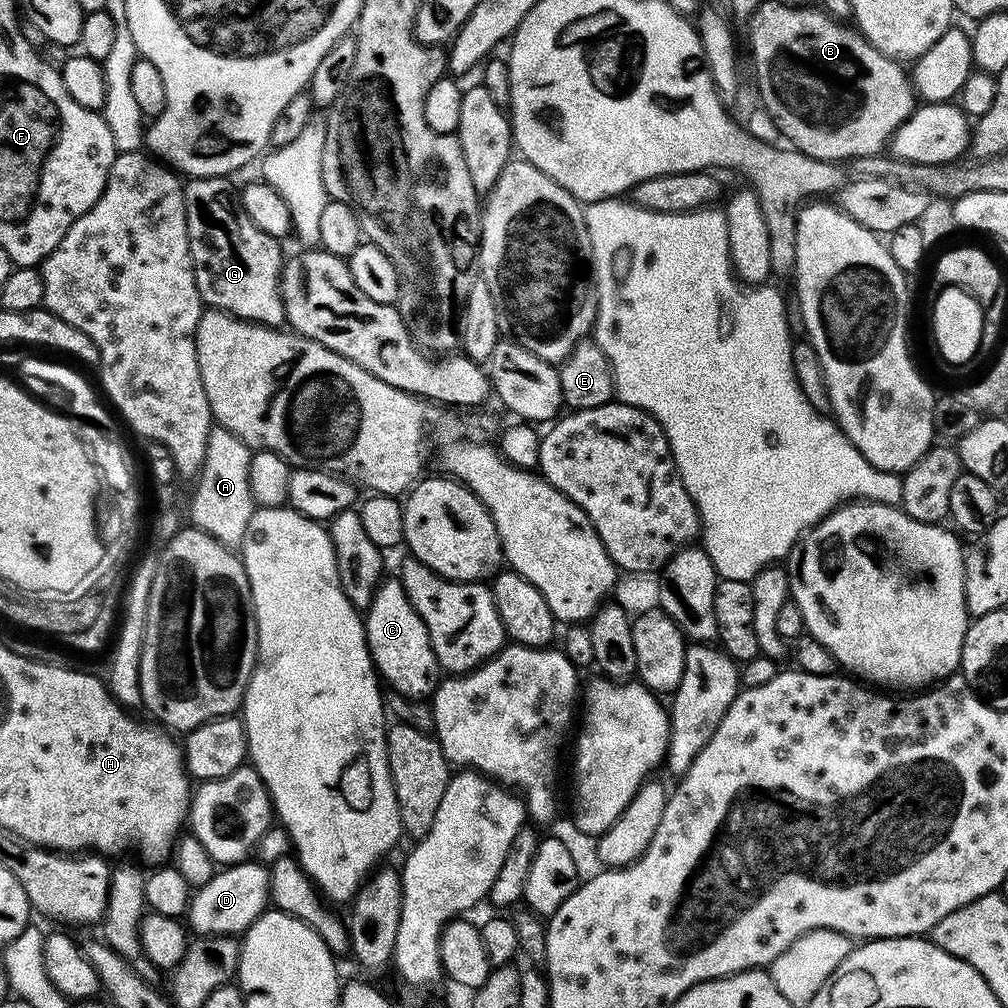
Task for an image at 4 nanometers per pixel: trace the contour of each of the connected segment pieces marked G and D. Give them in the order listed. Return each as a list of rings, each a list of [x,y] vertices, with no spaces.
[[[197,176],[184,184],[184,205],[186,206],[186,230],[190,242],[190,258],[194,266],[194,278],[201,301],[209,309],[228,312],[251,324],[266,324],[269,328],[280,328],[285,323],[284,303],[280,293],[281,241],[258,230],[254,222],[240,205],[237,189],[227,176]]]
[[[241,862],[221,867],[210,882],[206,882],[206,886],[191,893],[186,913],[187,927],[200,936],[236,936],[247,932],[269,907],[268,874],[269,869],[260,862]]]

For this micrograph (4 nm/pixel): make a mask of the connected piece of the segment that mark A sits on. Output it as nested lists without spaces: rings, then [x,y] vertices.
[[[216,426],[208,435],[206,458],[195,481],[196,493],[192,496],[191,523],[200,531],[213,536],[233,550],[244,543],[244,535],[254,511],[250,486],[250,464],[253,449],[242,443],[225,428]]]

